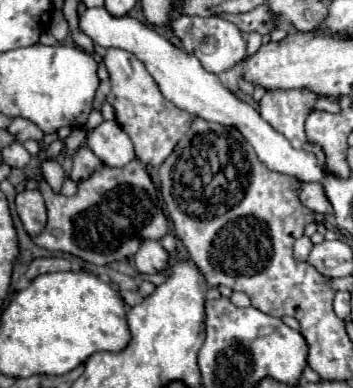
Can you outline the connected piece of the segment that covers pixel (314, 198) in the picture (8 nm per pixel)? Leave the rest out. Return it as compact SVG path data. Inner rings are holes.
M308 182L300 188L300 200L306 208L320 212L320 214L334 214L334 208L324 192L324 186L320 182Z

